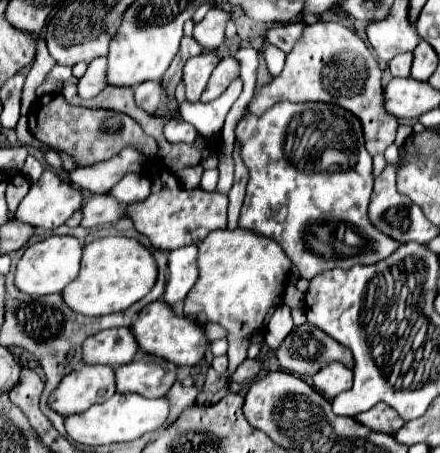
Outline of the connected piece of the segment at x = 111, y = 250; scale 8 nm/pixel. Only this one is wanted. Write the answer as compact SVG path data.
M108 236L94 240L82 250L80 274L72 284L62 290L64 304L76 314L84 316L106 316L130 308L134 302L144 298L156 282L156 262L154 256L138 244L134 238Z

